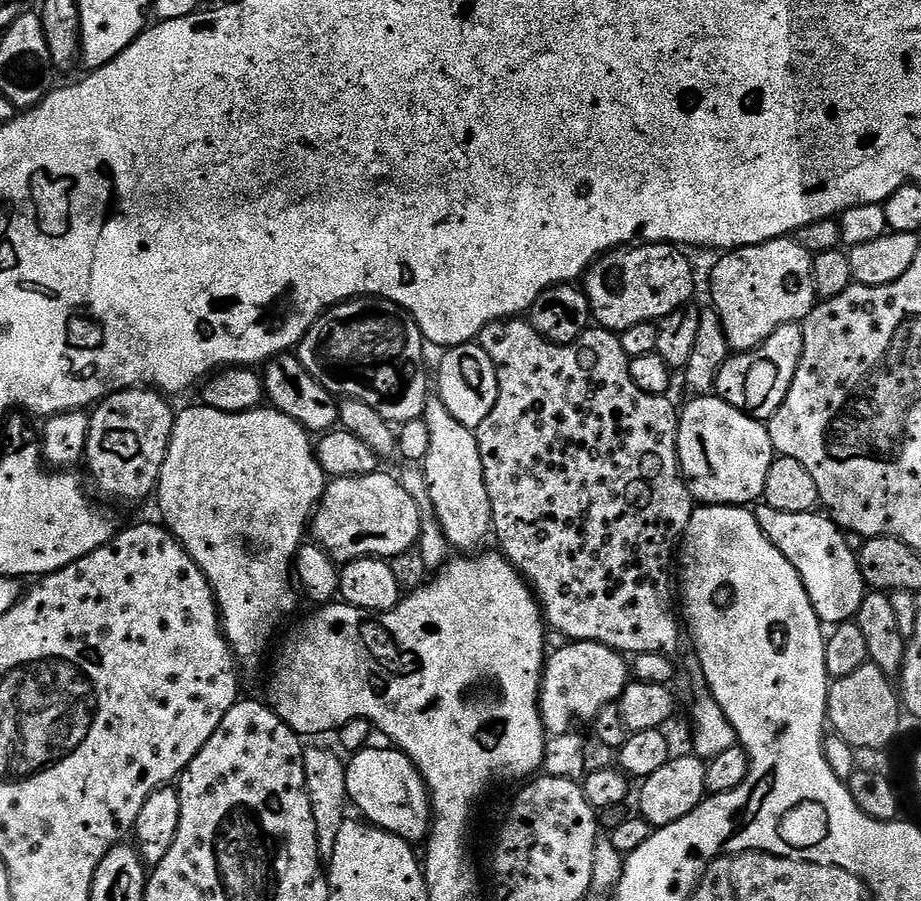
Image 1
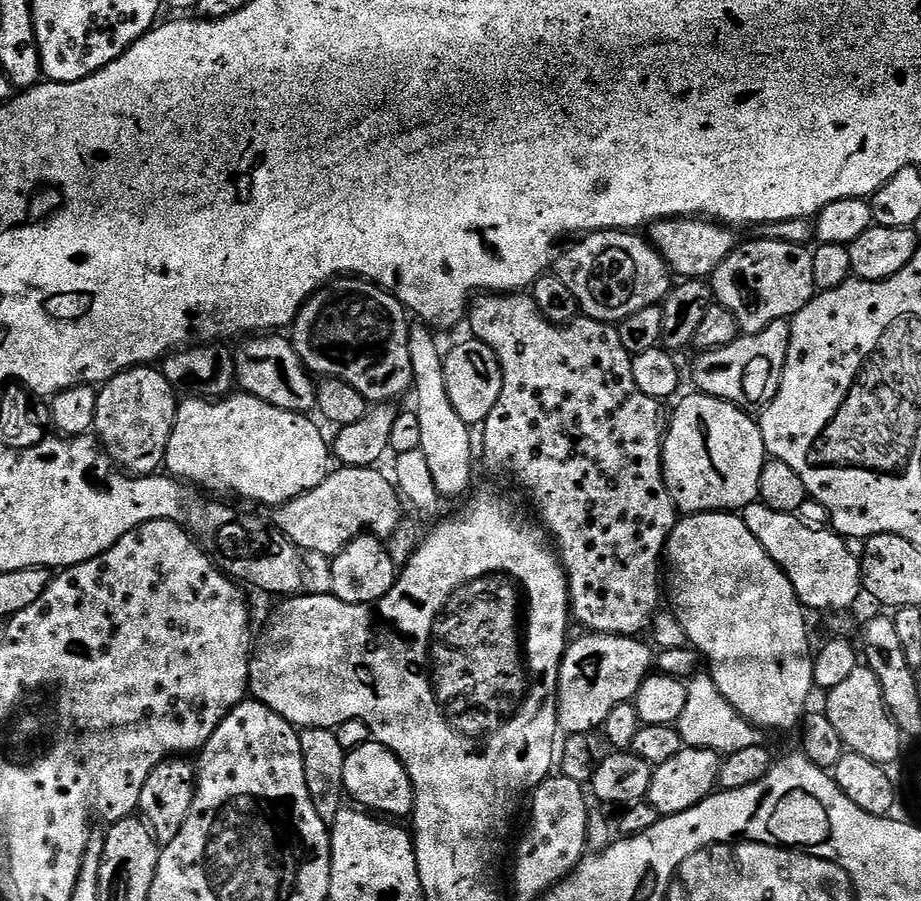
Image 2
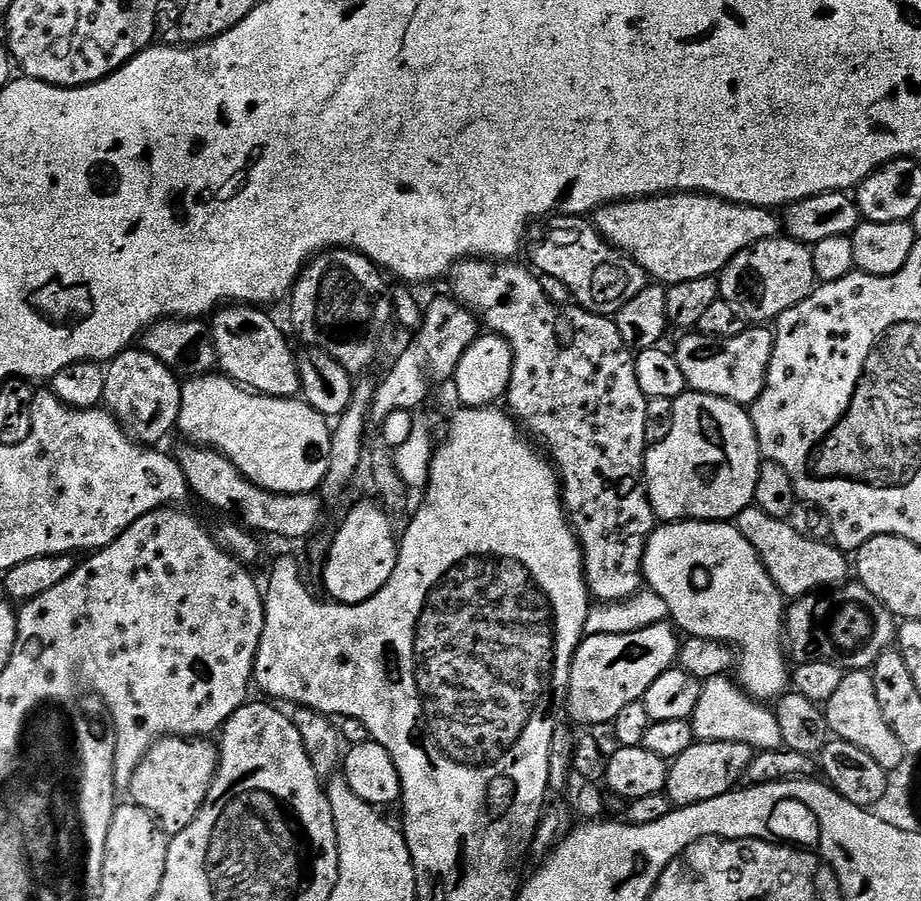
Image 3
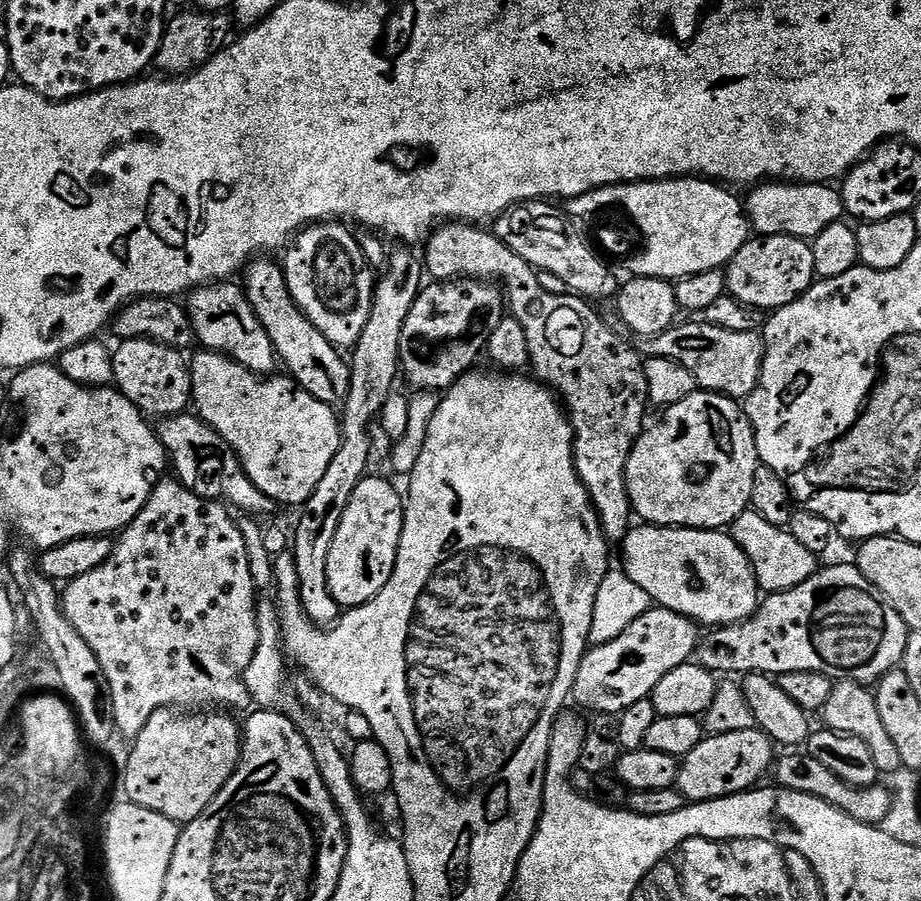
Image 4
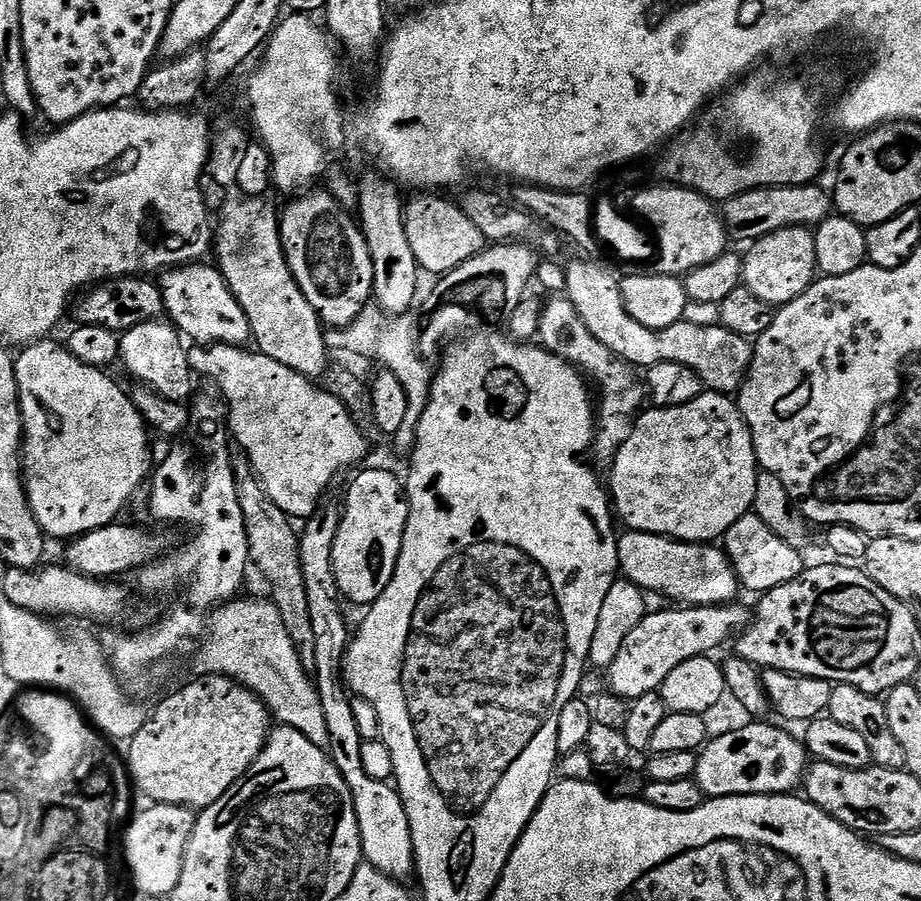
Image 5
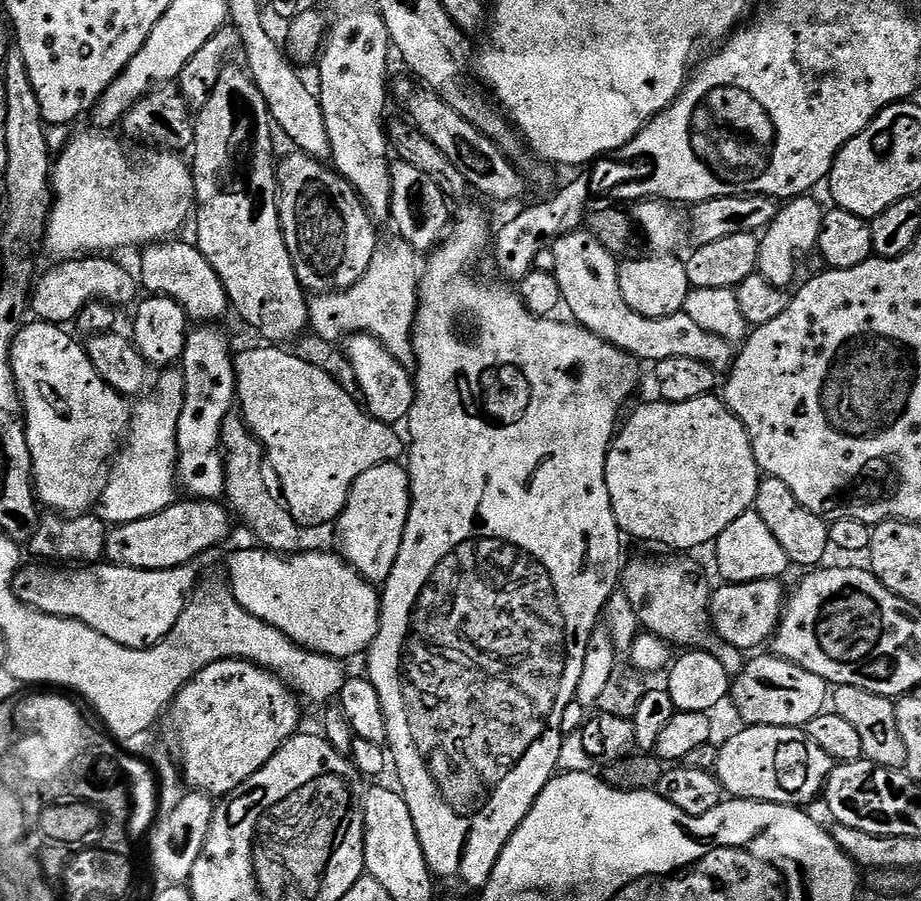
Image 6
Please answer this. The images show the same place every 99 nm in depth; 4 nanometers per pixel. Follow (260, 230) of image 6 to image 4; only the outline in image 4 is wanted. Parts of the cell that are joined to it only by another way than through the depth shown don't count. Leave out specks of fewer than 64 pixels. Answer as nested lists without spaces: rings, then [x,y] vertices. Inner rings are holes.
[[[256,258],[247,265],[243,273],[242,287],[252,303],[253,310],[270,334],[276,355],[289,368],[291,379],[295,380],[314,398],[323,404],[339,405],[348,395],[350,368],[338,351],[306,318],[306,314],[294,302],[284,277],[284,269],[272,258]]]

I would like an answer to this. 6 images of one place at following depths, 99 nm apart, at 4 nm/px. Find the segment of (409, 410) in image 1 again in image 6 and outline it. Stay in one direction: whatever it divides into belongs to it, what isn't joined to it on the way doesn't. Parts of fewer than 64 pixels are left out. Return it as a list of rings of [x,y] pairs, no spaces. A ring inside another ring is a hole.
[[[300,151],[290,152],[278,164],[278,203],[280,229],[300,287],[323,294],[354,286],[376,253],[377,225],[339,172]]]

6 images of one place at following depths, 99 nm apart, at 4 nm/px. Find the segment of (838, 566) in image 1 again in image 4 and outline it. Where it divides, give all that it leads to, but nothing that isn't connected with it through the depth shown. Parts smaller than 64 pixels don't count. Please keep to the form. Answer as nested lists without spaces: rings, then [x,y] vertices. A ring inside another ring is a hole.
[[[755,510],[743,514],[730,526],[730,534],[748,556],[756,578],[765,593],[784,592],[788,588],[806,582],[818,570],[818,556],[806,550],[787,527],[771,524]]]

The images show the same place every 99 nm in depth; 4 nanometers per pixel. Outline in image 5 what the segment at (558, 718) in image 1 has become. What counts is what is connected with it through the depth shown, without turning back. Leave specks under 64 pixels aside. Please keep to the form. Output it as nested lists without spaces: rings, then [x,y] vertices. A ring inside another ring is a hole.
[[[740,602],[703,606],[668,606],[665,612],[649,611],[638,626],[626,635],[614,662],[606,669],[606,684],[614,696],[625,702],[642,698],[642,694],[663,689],[664,683],[682,662],[708,656],[715,648],[731,641],[748,629],[750,612]]]

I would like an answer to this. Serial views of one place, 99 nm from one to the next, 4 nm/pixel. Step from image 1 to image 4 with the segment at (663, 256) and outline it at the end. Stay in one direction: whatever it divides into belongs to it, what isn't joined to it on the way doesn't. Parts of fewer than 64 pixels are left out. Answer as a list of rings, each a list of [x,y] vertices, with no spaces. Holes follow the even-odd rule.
[[[528,200],[525,204],[515,204],[495,221],[496,237],[506,242],[506,246],[510,246],[510,250],[514,250],[514,254],[518,254],[532,268],[549,271],[562,278],[575,295],[592,302],[604,300],[607,296],[615,297],[618,292],[615,274],[592,249],[591,242],[572,225],[575,223],[555,206],[557,207],[555,203],[544,200]]]

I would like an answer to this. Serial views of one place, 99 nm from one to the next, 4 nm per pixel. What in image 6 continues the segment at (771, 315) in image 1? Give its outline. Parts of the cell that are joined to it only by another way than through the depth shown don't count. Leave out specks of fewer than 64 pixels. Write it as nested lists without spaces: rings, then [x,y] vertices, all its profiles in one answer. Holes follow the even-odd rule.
[[[805,194],[787,201],[777,211],[772,223],[763,229],[756,267],[759,275],[765,276],[775,288],[787,289],[788,284],[795,285],[796,271],[803,266],[804,259],[811,252],[813,255],[817,251],[825,209],[820,208],[819,202],[814,197],[815,195]]]

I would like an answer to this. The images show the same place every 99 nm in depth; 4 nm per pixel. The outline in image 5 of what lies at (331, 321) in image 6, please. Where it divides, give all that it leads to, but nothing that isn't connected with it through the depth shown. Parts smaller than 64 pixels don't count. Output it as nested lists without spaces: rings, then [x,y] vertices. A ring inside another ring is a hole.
[[[379,311],[371,312],[360,316],[346,328],[329,331],[326,336],[328,347],[332,350],[349,348],[352,352],[380,351],[380,360],[388,367],[385,369],[394,378],[398,378],[398,382],[402,382],[402,390],[406,390],[406,419],[402,421],[402,426],[398,426],[398,430],[394,433],[394,440],[396,440],[397,450],[408,454],[416,447],[418,422],[422,422],[422,414],[430,398],[434,372],[433,369],[428,369],[429,361],[425,359],[418,347],[417,333],[396,332],[394,325],[383,324],[380,321]]]

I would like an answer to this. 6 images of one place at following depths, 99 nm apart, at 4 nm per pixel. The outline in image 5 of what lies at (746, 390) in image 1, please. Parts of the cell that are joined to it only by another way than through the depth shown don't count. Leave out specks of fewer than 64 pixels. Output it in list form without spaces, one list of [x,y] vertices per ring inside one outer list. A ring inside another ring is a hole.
[[[580,258],[567,265],[566,299],[578,310],[582,322],[606,346],[626,363],[640,370],[653,368],[662,362],[678,362],[690,366],[700,375],[705,389],[725,394],[739,393],[748,377],[748,367],[752,365],[753,345],[745,337],[736,336],[719,323],[688,324],[681,322],[669,328],[647,328],[642,322],[634,322],[622,302],[620,280],[612,277],[600,264],[591,264],[591,259]]]

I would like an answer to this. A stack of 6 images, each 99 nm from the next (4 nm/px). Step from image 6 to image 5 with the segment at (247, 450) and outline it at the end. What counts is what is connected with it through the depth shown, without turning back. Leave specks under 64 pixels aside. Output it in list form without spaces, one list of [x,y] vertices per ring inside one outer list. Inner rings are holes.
[[[237,459],[234,467],[238,506],[242,506],[242,518],[246,522],[249,561],[266,578],[272,592],[270,599],[278,606],[283,626],[289,631],[290,640],[294,642],[302,668],[308,676],[314,678],[317,674],[316,639],[312,629],[310,606],[308,606],[308,596],[299,558],[299,533],[297,529],[294,530],[293,521],[289,516],[268,497],[247,459]]]

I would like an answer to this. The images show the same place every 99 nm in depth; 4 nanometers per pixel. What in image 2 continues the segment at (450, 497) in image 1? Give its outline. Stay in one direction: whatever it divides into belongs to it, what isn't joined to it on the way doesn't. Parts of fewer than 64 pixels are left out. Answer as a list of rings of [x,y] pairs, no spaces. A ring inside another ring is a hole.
[[[414,322],[409,325],[412,396],[416,398],[414,411],[421,426],[420,450],[432,472],[432,478],[441,497],[460,496],[470,486],[472,474],[472,438],[470,426],[456,412],[445,377],[444,356],[434,338],[435,333],[427,324]]]

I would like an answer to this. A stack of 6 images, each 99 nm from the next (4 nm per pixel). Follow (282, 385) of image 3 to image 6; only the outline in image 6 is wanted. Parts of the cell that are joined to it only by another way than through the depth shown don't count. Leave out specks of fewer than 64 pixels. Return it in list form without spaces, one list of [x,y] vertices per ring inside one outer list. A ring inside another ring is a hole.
[[[157,242],[147,245],[142,251],[138,280],[141,287],[151,295],[164,295],[176,300],[191,321],[208,324],[216,322],[225,310],[229,309],[228,295],[221,279],[218,278],[209,262],[193,243],[172,246],[170,242]]]

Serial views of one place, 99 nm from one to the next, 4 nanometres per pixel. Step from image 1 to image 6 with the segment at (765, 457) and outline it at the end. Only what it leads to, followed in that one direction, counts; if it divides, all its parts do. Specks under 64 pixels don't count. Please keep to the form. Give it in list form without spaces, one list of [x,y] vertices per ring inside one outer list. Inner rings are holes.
[[[715,395],[694,398],[690,402],[681,404],[644,404],[628,421],[623,421],[622,427],[615,433],[612,446],[608,450],[606,462],[606,486],[610,490],[610,502],[614,510],[616,525],[620,527],[625,537],[633,536],[636,540],[649,540],[652,544],[665,544],[668,548],[700,548],[703,544],[711,545],[742,514],[746,514],[755,505],[758,486],[762,479],[760,467],[756,465],[752,443],[748,437],[748,431],[742,426],[742,422],[726,406],[716,405]]]

